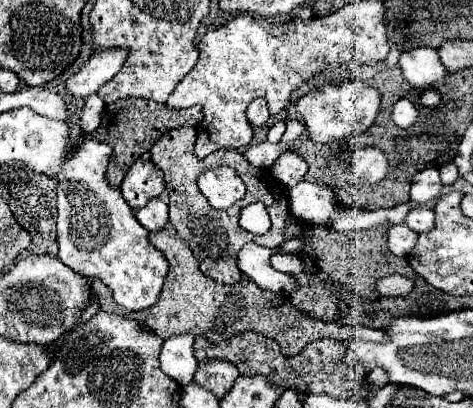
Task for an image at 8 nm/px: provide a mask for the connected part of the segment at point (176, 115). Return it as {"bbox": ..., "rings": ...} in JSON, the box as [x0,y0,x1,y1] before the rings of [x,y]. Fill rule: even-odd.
{"bbox":[93,98,203,188],"rings":[[[127,98],[127,100],[119,100],[111,106],[105,108],[103,112],[103,120],[101,126],[93,132],[95,140],[103,140],[105,144],[111,144],[113,154],[107,166],[107,180],[113,188],[119,188],[127,168],[143,154],[147,154],[153,144],[169,130],[179,128],[179,126],[197,126],[203,118],[203,110],[199,106],[191,106],[191,108],[183,108],[183,110],[171,110],[165,104],[153,102],[153,100],[145,100],[145,98]]]}

